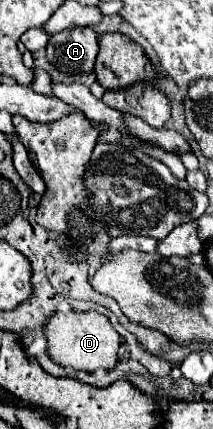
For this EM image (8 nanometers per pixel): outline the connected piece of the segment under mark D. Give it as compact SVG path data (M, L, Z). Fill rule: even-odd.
M96 311L54 313L48 317L44 331L48 337L48 355L56 365L92 373L96 369L112 369L118 363L120 335L114 331L110 321Z

